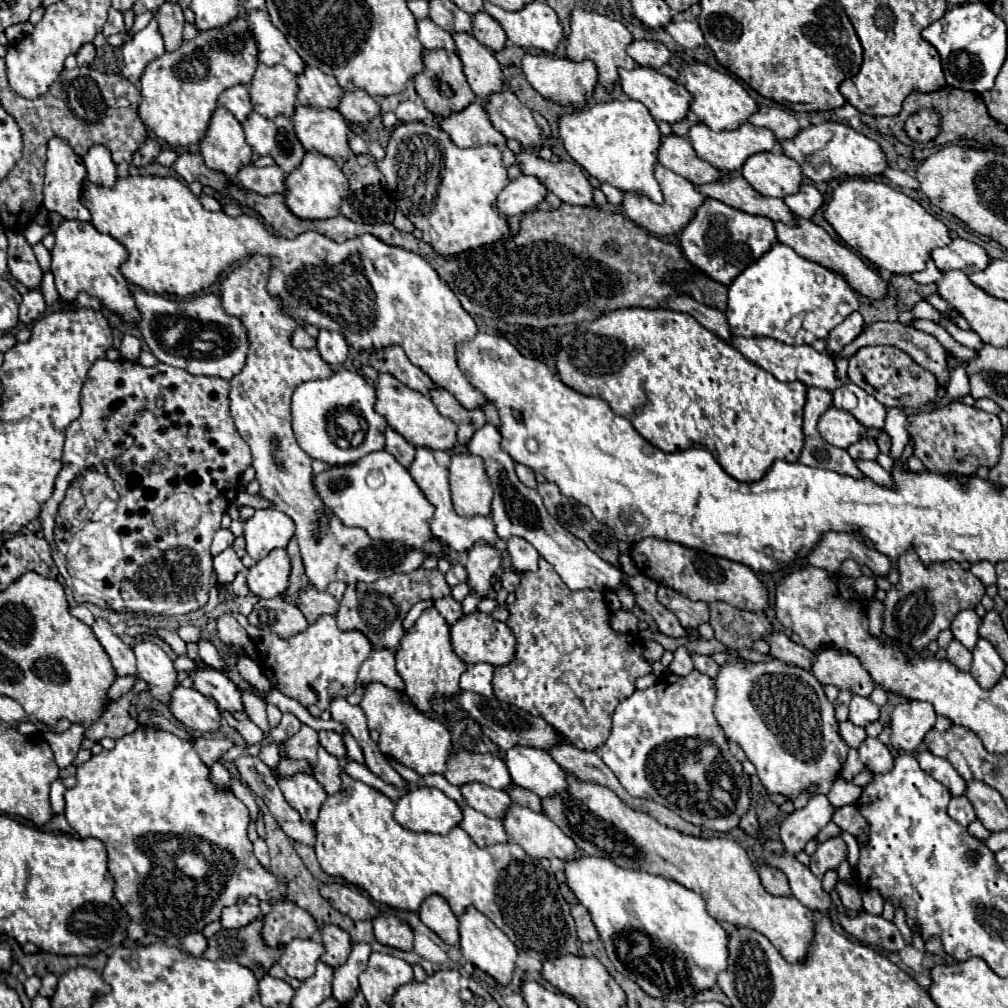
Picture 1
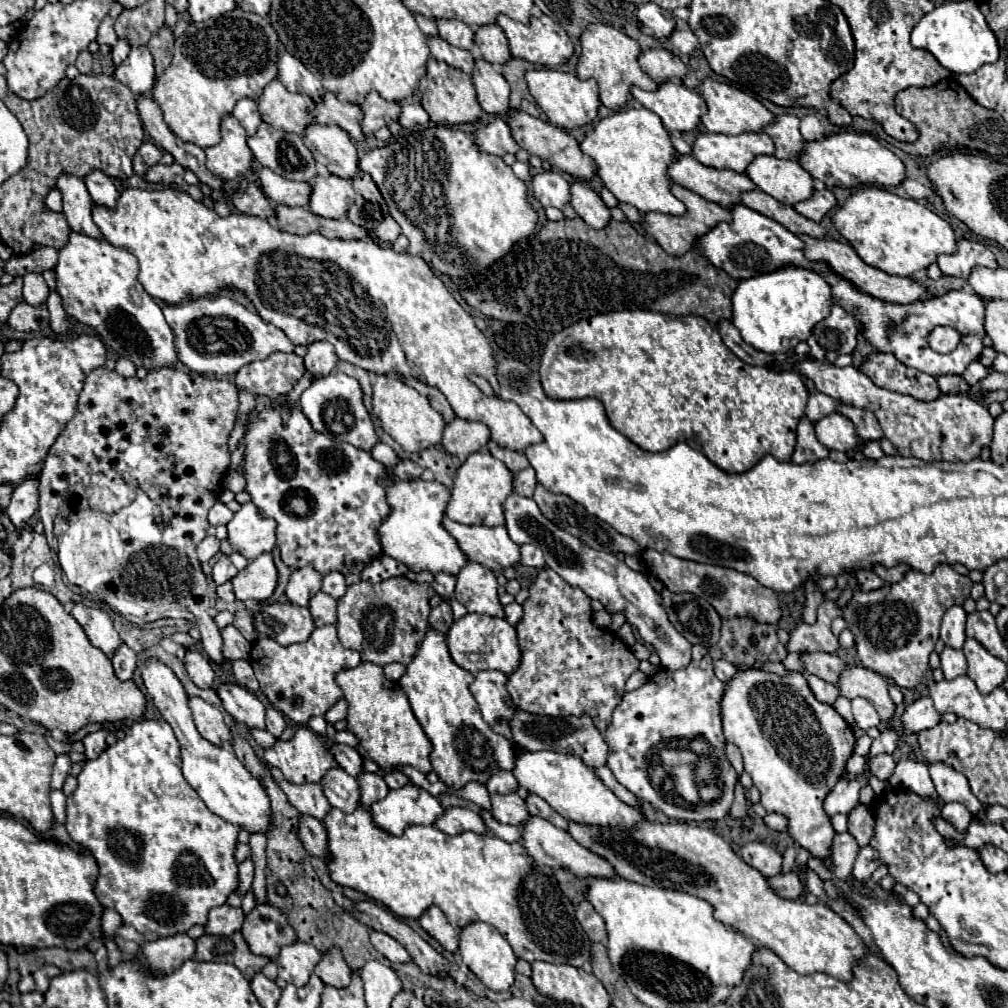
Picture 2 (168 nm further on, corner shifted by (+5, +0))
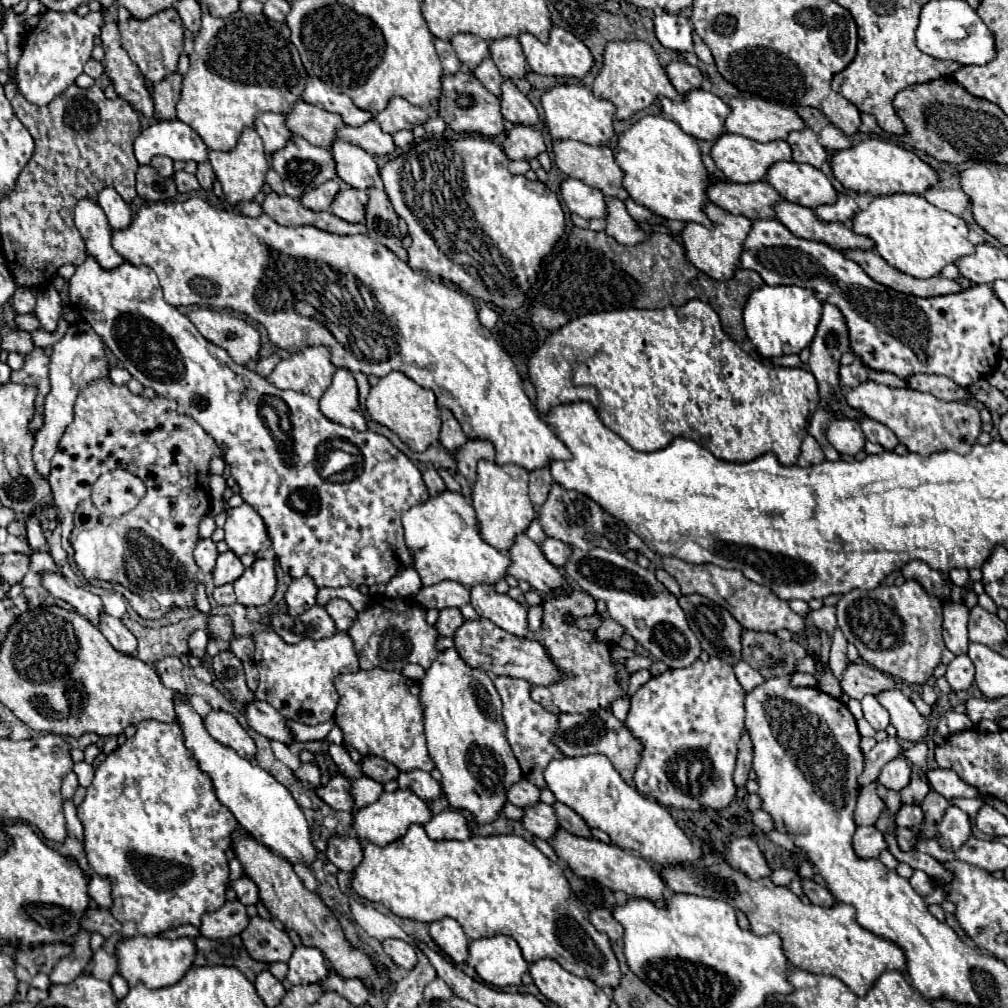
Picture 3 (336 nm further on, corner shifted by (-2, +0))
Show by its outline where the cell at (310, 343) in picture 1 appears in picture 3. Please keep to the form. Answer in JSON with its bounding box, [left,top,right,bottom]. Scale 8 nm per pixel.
[188,308,260,364]

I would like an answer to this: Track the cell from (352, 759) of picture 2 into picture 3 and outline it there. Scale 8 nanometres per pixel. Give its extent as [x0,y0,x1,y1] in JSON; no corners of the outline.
[360,756,400,784]

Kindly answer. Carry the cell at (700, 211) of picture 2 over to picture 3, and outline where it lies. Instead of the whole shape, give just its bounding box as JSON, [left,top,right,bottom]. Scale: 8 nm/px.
[682,204,752,280]

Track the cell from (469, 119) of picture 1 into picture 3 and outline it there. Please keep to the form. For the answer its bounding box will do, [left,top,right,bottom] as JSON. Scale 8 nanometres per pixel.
[502,124,546,160]

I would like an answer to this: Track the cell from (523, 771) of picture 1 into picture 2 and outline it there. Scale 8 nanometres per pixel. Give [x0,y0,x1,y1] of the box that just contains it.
[513,750,643,828]

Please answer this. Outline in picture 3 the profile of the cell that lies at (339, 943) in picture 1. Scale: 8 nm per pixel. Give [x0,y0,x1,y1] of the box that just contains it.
[326,974,370,1006]

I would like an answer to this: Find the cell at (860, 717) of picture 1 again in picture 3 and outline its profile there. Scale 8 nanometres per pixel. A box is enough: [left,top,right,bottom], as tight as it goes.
[862,696,890,730]

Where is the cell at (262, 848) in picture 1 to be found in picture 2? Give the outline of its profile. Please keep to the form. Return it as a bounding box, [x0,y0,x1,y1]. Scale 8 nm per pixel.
[239,858,255,892]

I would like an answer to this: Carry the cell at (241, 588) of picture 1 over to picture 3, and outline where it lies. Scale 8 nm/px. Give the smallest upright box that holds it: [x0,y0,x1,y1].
[214,584,236,606]

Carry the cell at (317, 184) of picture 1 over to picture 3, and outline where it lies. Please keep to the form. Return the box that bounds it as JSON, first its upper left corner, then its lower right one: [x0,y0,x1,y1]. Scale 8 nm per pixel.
[330,188,368,224]

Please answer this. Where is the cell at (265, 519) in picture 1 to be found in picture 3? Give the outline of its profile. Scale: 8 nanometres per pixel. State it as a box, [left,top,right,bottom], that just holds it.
[224,504,270,556]

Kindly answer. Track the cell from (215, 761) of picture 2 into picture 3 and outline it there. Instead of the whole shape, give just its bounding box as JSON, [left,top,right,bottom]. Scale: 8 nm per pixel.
[176,696,316,866]

